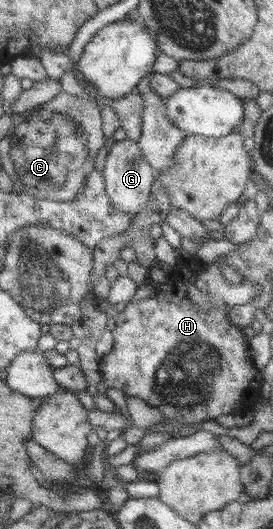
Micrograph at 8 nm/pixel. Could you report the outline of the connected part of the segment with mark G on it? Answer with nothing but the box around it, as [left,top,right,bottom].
[104,137,157,219]

